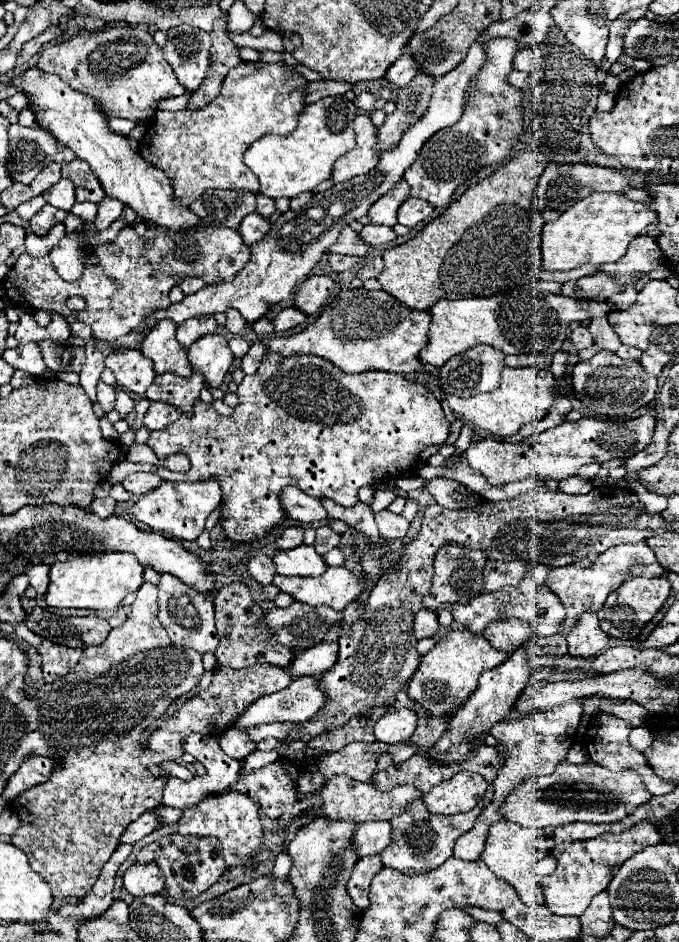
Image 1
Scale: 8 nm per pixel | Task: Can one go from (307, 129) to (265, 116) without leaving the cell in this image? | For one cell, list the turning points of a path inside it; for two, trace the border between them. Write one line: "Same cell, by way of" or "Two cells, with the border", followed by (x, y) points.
Two cells, with the border (249, 168), (244, 162), (246, 150), (256, 140), (262, 138), (262, 136), (272, 134), (283, 136), (294, 131), (298, 127), (300, 114), (307, 105)

